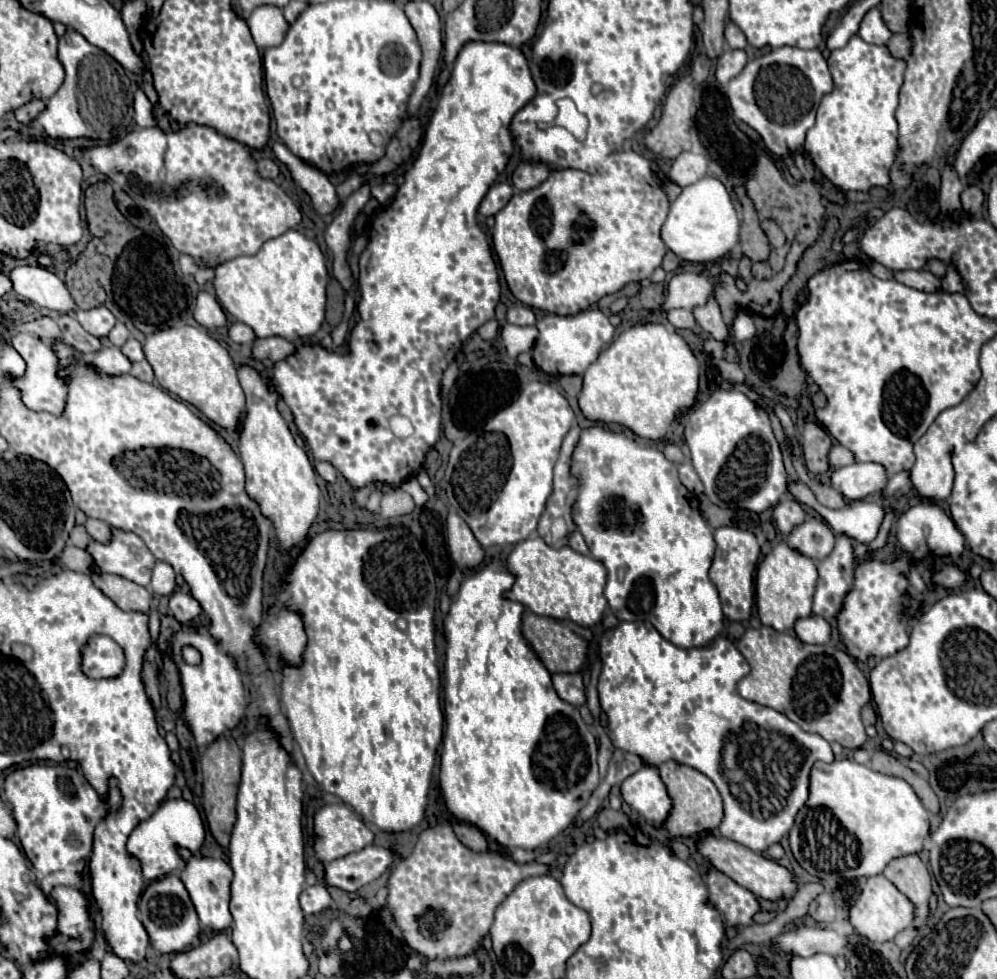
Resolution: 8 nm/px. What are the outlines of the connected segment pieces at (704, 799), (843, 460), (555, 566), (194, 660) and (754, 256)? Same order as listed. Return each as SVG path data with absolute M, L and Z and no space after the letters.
M665 761L661 767L659 767L659 775L667 787L667 793L671 797L671 811L667 815L667 819L661 823L659 829L667 831L667 835L671 839L677 839L677 837L697 837L701 833L711 833L719 827L721 819L723 819L723 801L721 801L721 795L715 787L715 783L705 777L703 773L695 771L693 767L687 767L687 765L681 765L677 761Z
M835 443L829 451L829 463L831 467L845 467L845 465L851 465L853 463L853 457L851 457L851 451L843 449L839 443Z
M541 537L521 541L507 555L507 571L515 577L513 587L505 593L507 599L521 603L537 615L547 615L555 619L571 619L583 627L593 627L601 621L607 607L603 597L607 569L571 547L553 549L545 545Z
M185 645L181 649L181 655L183 655L183 661L189 663L189 665L199 665L201 663L201 653L195 647L191 647L191 645Z
M737 187L735 195L743 207L743 221L741 221L741 229L739 229L741 253L745 257L749 257L751 261L767 261L767 257L771 253L771 245L769 245L763 229L759 227L757 211L755 211L751 199L745 195L743 187Z

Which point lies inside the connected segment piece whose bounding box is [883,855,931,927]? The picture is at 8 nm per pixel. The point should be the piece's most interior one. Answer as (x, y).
(908, 873)

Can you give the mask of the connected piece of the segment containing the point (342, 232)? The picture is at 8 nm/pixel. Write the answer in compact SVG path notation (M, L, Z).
M363 185L343 203L339 215L331 221L331 225L325 231L325 243L333 253L333 275L343 285L345 291L351 291L351 285L353 285L351 267L347 263L351 225L367 201L369 201L369 185Z

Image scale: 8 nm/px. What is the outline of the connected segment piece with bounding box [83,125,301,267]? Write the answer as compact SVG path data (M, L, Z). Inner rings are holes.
M187 125L167 133L159 127L147 127L141 131L131 131L111 145L83 149L83 155L95 167L99 167L101 173L111 177L117 189L129 193L149 211L179 253L191 255L199 265L217 267L231 257L255 255L265 241L279 237L301 223L301 213L289 195L273 181L257 175L249 149L233 139L223 137L211 127Z

